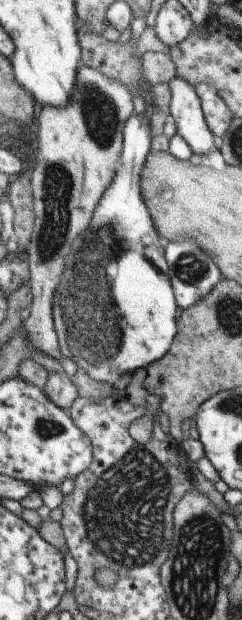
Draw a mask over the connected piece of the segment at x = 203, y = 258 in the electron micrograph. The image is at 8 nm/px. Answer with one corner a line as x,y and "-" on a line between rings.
187,237
183,241
170,241
166,243
166,258
170,265
173,289
181,310
188,310
195,306
197,301
203,301
219,283
224,275
221,268
213,261
213,257
203,251
195,239

